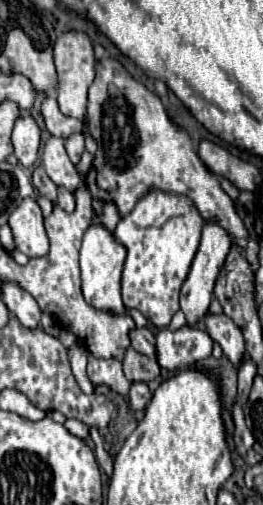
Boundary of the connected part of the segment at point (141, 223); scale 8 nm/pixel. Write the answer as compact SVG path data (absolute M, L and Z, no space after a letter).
M150 191L136 203L130 215L120 219L112 233L128 253L122 271L124 305L128 309L138 309L160 329L168 327L172 315L178 311L180 287L198 251L202 225L204 219L186 197L166 191Z

